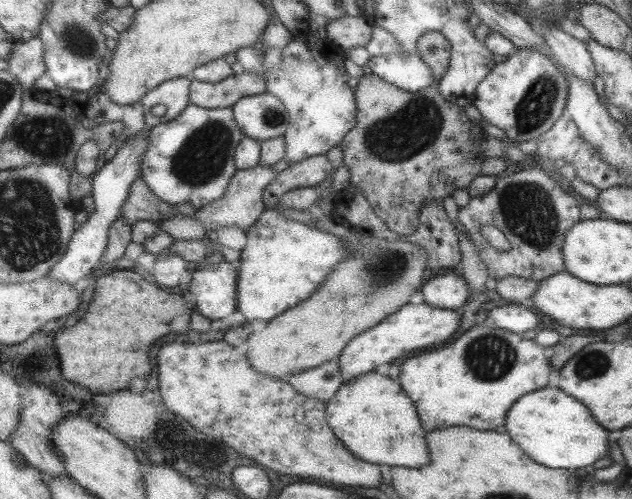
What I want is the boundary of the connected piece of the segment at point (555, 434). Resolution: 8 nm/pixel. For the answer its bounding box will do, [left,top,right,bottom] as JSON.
[503,386,615,469]

